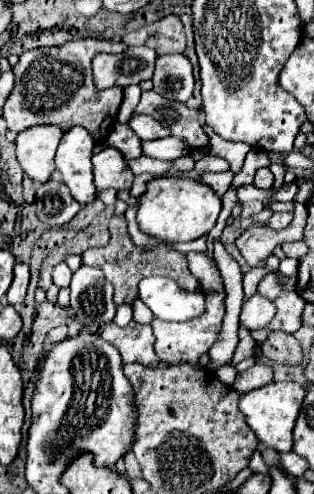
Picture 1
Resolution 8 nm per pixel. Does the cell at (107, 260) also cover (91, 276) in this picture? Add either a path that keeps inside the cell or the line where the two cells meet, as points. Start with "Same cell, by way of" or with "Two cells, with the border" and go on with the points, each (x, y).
Two cells, with the border (83, 264), (100, 267), (103, 270), (103, 273), (106, 275), (106, 278), (113, 284), (114, 302), (116, 303), (116, 306)

